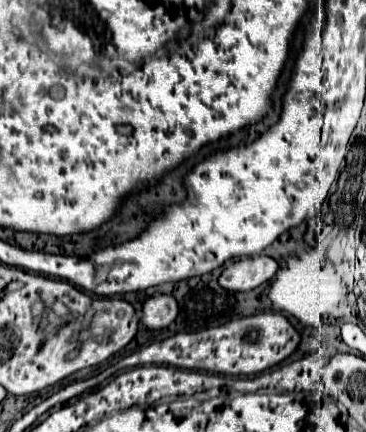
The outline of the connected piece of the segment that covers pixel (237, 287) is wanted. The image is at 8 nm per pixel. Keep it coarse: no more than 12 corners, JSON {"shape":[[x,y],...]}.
{"shape":[[269,256],[233,260],[219,276],[225,290],[247,292],[273,278]]}

